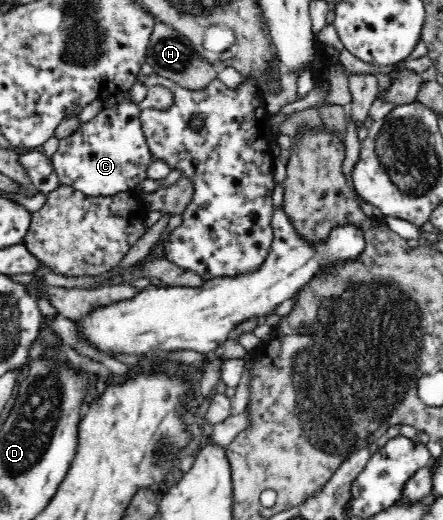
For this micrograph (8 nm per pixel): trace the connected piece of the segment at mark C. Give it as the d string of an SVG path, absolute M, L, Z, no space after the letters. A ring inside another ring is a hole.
M156 84L146 91L146 98L139 105L132 103L127 98L127 92L125 95L126 102L111 108L103 107L90 122L82 124L70 136L59 139L58 148L51 156L51 161L61 184L74 187L88 196L110 196L110 194L114 195L116 192L135 189L136 184L146 178L146 168L150 164L150 149L148 149L146 137L142 133L138 112L144 108L160 111L168 110L173 104L173 94L170 88Z

